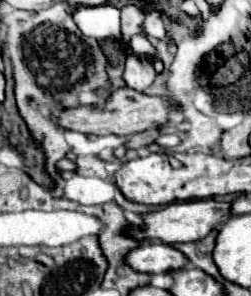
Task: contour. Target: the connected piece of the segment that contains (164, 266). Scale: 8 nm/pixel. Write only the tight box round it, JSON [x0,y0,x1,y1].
[125,242,189,274]

